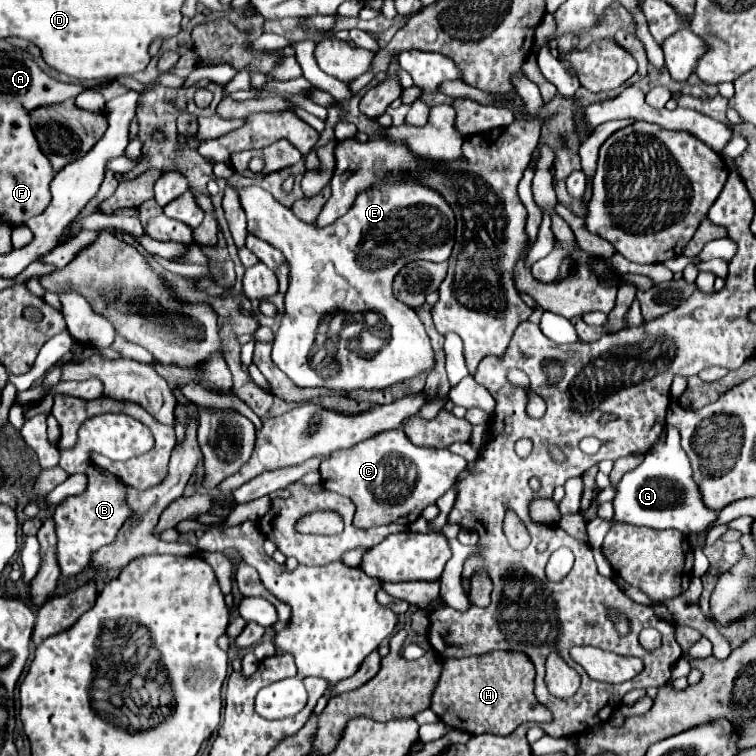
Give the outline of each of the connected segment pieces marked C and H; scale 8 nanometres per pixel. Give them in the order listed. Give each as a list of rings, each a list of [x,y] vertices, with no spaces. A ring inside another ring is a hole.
[[[397,428],[393,432],[383,432],[383,434],[401,434],[401,436],[373,436],[371,440],[363,440],[351,448],[333,452],[321,464],[323,486],[327,490],[349,496],[353,500],[353,504],[357,506],[353,526],[361,528],[361,530],[381,526],[381,524],[391,524],[391,522],[409,526],[411,522],[415,522],[419,518],[421,510],[429,504],[435,504],[435,500],[441,498],[453,486],[455,478],[463,472],[463,468],[467,468],[467,462],[463,456],[453,454],[447,448],[439,450],[439,448],[415,446],[407,436],[403,436],[405,432],[401,428]]]
[[[489,652],[461,660],[447,660],[433,694],[431,710],[447,726],[467,734],[507,736],[523,722],[551,722],[551,712],[535,700],[535,668],[521,652]]]

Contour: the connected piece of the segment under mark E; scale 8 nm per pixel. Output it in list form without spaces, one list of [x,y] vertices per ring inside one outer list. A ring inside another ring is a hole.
[[[399,174],[393,178],[387,176],[381,184],[361,192],[345,216],[325,227],[297,220],[289,208],[281,206],[267,190],[259,186],[241,188],[239,198],[247,214],[247,230],[281,250],[289,263],[290,282],[285,294],[285,314],[275,334],[273,362],[297,386],[327,386],[343,390],[385,388],[395,382],[409,380],[419,372],[429,374],[433,370],[435,360],[425,326],[419,316],[411,312],[411,308],[393,296],[391,284],[397,272],[409,262],[445,262],[449,258],[455,240],[455,214],[439,192],[423,186],[413,174]],[[369,328],[389,328],[389,338],[383,352],[363,358],[357,354],[357,346],[361,332]]]

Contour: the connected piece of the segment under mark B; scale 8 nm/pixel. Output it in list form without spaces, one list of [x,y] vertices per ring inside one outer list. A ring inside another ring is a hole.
[[[89,466],[87,478],[89,478],[87,490],[83,494],[65,498],[53,512],[53,518],[57,524],[57,538],[59,538],[57,558],[59,558],[61,574],[65,574],[65,576],[75,576],[83,568],[87,568],[91,562],[91,556],[101,546],[115,542],[121,524],[133,516],[133,510],[127,504],[125,484],[117,476],[105,472],[97,466]]]

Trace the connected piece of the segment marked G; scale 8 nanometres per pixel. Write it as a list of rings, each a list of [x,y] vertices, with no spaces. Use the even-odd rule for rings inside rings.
[[[667,426],[663,430],[661,440],[645,456],[645,460],[635,470],[627,472],[617,484],[611,484],[609,476],[599,472],[597,474],[597,486],[599,488],[615,488],[615,498],[613,498],[615,516],[613,516],[611,522],[605,522],[601,518],[595,518],[595,520],[587,522],[587,538],[589,538],[589,544],[591,544],[593,550],[597,550],[597,552],[601,550],[603,538],[615,522],[627,522],[627,524],[635,524],[635,526],[649,526],[649,528],[655,528],[655,530],[677,528],[685,536],[697,536],[697,542],[699,542],[693,548],[692,576],[701,578],[707,573],[710,563],[703,553],[703,542],[705,542],[709,526],[717,520],[719,512],[711,510],[703,504],[699,486],[693,480],[693,472],[691,472],[691,464],[687,460],[687,454],[679,446],[679,430],[677,428]]]

